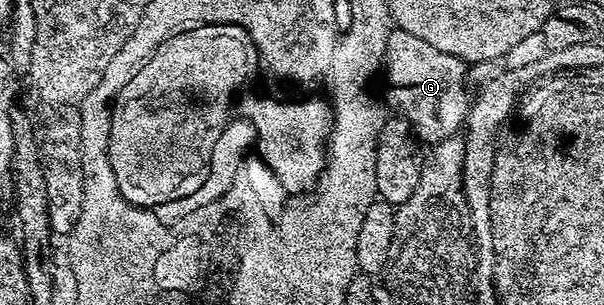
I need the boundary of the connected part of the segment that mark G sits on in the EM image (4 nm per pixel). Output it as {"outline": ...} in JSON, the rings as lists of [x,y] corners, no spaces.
{"outline":[[[395,27],[388,38],[384,61],[385,103],[391,113],[403,116],[423,145],[439,144],[463,127],[470,110],[472,96],[466,93],[466,69],[461,58],[442,53],[424,39]]]}

